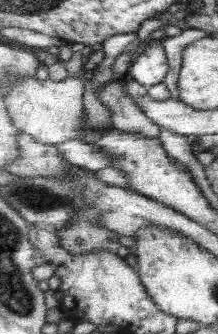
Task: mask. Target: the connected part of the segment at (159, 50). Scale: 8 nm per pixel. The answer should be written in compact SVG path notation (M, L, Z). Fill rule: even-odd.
M153 42L137 55L127 76L144 86L153 87L164 83L170 69L167 51L162 42Z

